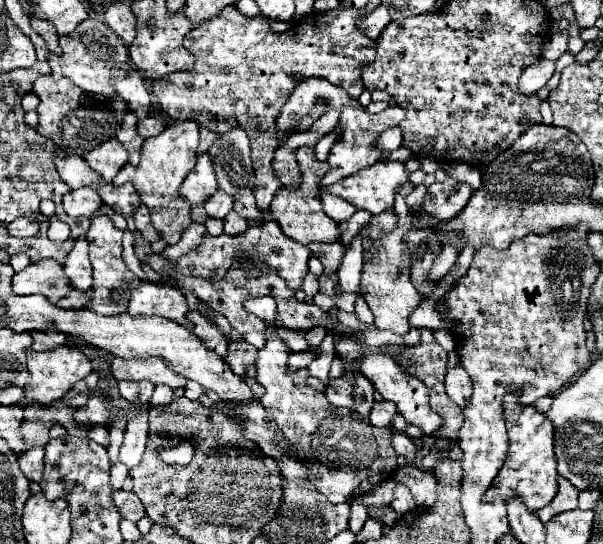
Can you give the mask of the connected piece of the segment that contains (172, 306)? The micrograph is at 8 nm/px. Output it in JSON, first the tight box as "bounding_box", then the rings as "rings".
{"bounding_box":[130,282,192,326],"rings":[[[144,282],[130,292],[130,314],[132,316],[164,316],[168,320],[180,322],[184,326],[192,326],[188,322],[188,304],[180,290],[170,286],[156,286]]]}

